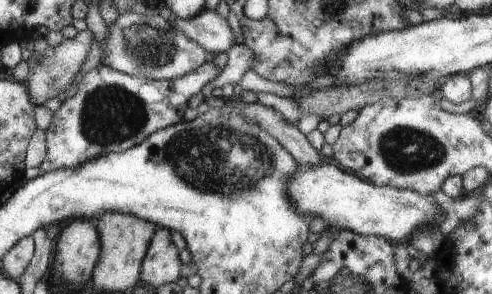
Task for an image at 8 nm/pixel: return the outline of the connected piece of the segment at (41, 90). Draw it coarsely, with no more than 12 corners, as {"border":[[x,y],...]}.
{"border":[[89,29],[31,51],[24,81],[34,106],[75,82]]}

